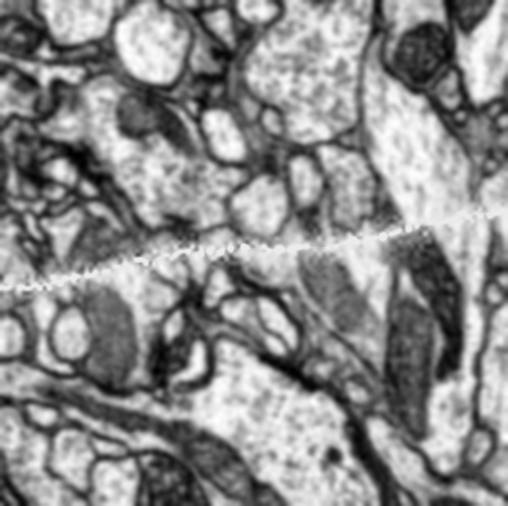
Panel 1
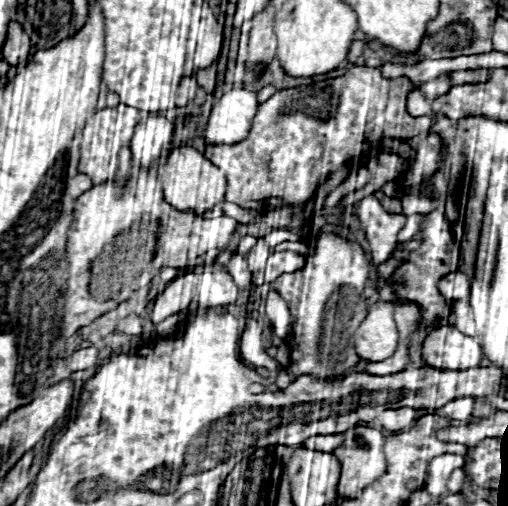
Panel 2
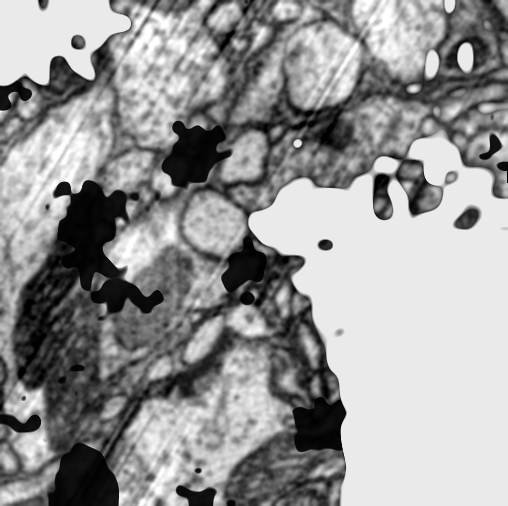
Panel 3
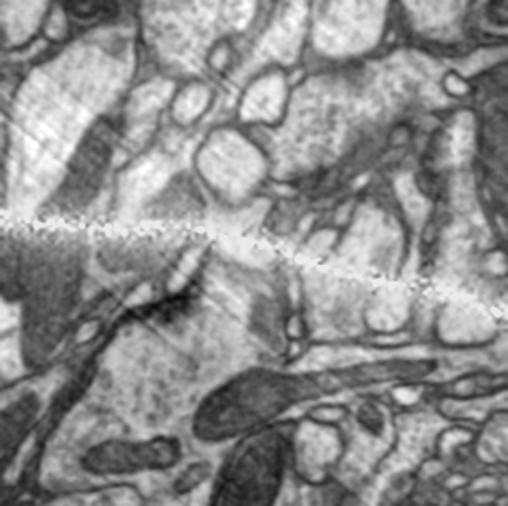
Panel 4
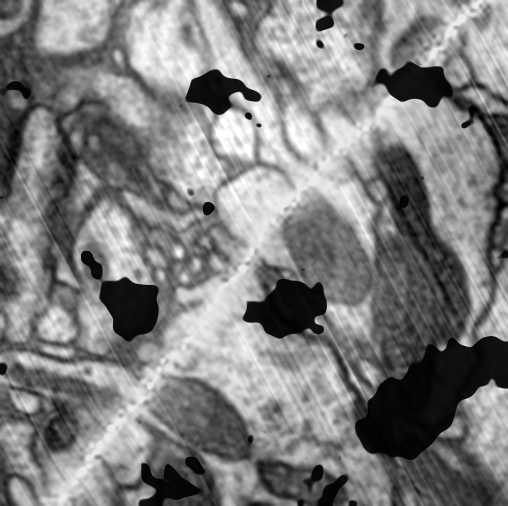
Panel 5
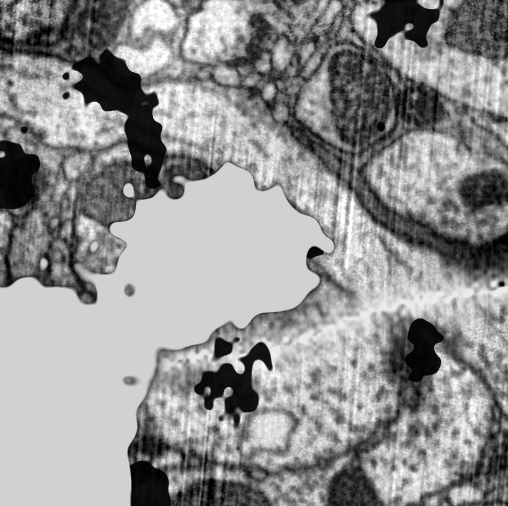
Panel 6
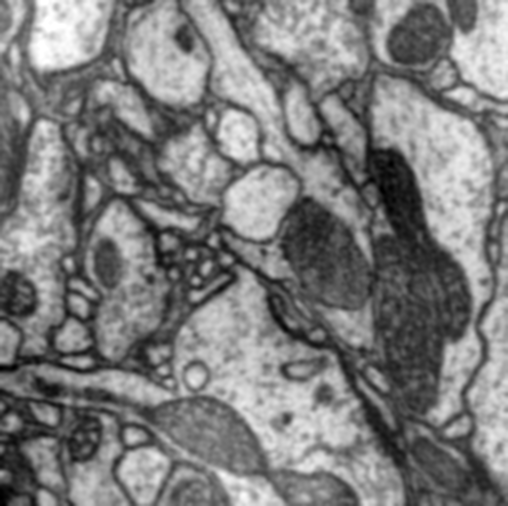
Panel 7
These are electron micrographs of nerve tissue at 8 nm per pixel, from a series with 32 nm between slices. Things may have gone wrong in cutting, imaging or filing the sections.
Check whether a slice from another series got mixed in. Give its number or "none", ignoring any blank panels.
6

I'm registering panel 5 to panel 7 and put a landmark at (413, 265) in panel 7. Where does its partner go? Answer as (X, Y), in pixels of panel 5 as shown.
(414, 263)

